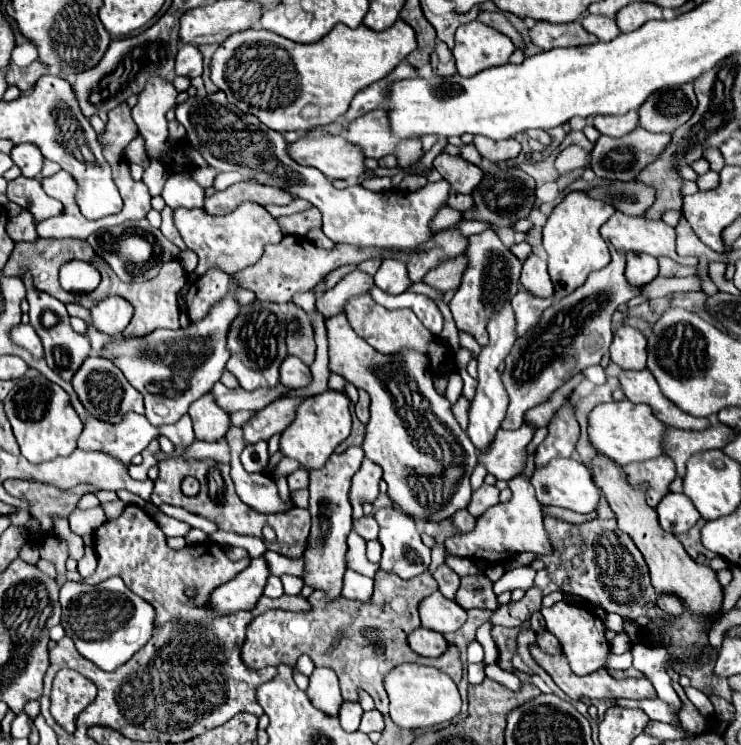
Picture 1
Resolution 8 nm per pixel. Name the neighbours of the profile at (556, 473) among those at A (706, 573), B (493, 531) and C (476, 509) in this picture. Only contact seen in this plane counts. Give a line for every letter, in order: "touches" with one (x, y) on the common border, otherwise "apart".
A: touches (594, 480)
B: touches (534, 492)
C: apart

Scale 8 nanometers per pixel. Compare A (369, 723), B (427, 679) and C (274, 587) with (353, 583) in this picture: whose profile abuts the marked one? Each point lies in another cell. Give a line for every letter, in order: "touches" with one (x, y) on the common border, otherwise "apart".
A: apart
B: apart
C: apart

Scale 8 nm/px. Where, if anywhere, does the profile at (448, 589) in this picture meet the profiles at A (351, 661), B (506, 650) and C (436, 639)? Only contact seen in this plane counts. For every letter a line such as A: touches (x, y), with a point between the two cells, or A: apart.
A: touches (435, 580)
B: apart
C: apart

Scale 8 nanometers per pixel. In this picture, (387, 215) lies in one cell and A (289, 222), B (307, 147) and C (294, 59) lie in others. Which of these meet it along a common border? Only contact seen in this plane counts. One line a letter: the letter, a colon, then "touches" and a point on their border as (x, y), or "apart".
A: touches (320, 214)
B: touches (308, 165)
C: touches (250, 112)

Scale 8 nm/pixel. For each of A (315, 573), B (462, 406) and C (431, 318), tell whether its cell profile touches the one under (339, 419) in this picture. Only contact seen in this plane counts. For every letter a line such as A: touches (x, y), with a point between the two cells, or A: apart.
A: touches (324, 464)
B: apart
C: apart

